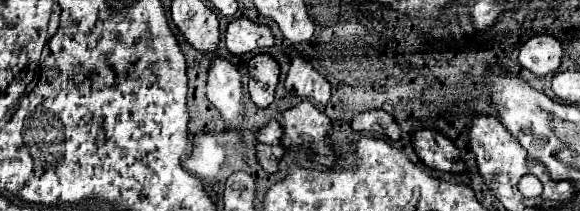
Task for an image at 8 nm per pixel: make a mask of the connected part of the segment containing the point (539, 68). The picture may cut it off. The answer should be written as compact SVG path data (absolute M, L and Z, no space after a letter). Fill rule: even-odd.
M552 35L530 37L520 47L520 53L518 53L520 65L540 77L554 73L560 67L560 59L562 59L562 45Z

